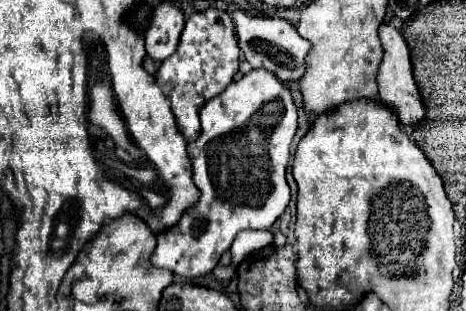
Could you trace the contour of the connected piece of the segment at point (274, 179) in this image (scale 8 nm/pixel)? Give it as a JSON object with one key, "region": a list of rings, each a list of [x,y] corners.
{"region":[[[253,69],[237,83],[231,83],[221,95],[209,99],[201,109],[201,135],[189,143],[187,151],[193,163],[193,181],[201,191],[199,201],[189,207],[177,225],[157,235],[157,247],[151,255],[151,263],[159,269],[169,269],[173,275],[195,279],[213,273],[221,255],[231,247],[235,235],[243,229],[269,231],[273,223],[287,209],[291,191],[285,181],[285,169],[289,163],[289,145],[297,131],[297,105],[289,87],[267,69]]]}

